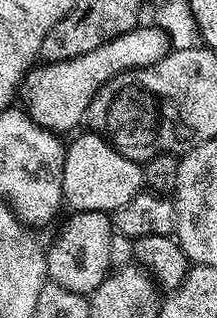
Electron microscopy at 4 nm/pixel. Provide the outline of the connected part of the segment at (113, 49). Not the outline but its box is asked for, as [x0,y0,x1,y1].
[21,24,172,136]

